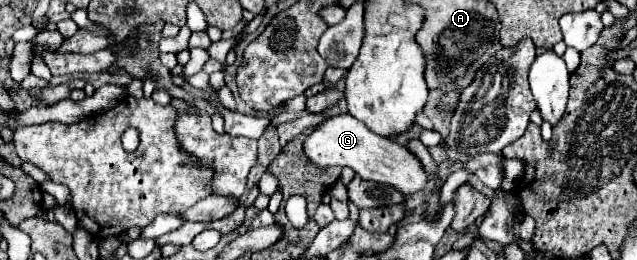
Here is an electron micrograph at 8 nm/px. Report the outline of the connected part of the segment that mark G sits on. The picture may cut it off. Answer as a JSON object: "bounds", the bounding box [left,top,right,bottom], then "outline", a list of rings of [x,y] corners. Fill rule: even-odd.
{"bounds":[305,114,429,198],"outline":[[[349,114],[331,116],[321,126],[317,126],[305,140],[305,154],[317,166],[349,166],[365,180],[397,188],[405,198],[421,192],[429,180],[429,174],[425,172],[423,164],[417,162],[417,156],[413,152],[391,138],[377,136]]]}

